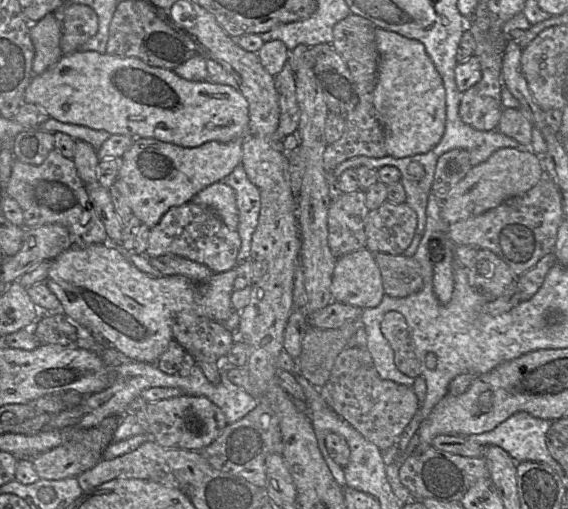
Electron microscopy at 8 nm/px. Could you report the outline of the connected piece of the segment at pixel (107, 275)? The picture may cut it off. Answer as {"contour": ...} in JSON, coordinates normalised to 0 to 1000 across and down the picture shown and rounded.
{"contour":[[[192,477],[151,487],[129,483],[92,511],[77,552],[107,595],[107,611],[141,644],[178,660],[231,707],[275,713],[305,666],[303,637],[315,613],[333,613],[375,631],[394,631],[410,613],[407,576],[417,527],[375,536],[363,552],[343,552],[324,540],[269,544],[245,530],[211,483]]]}

